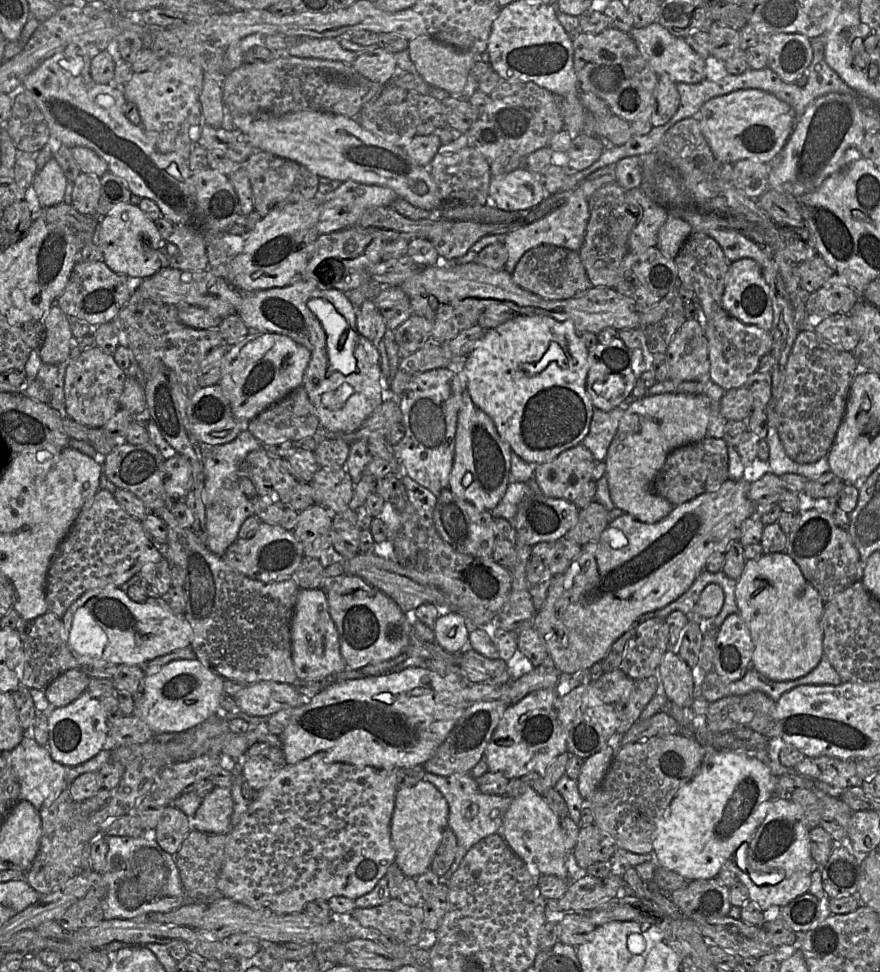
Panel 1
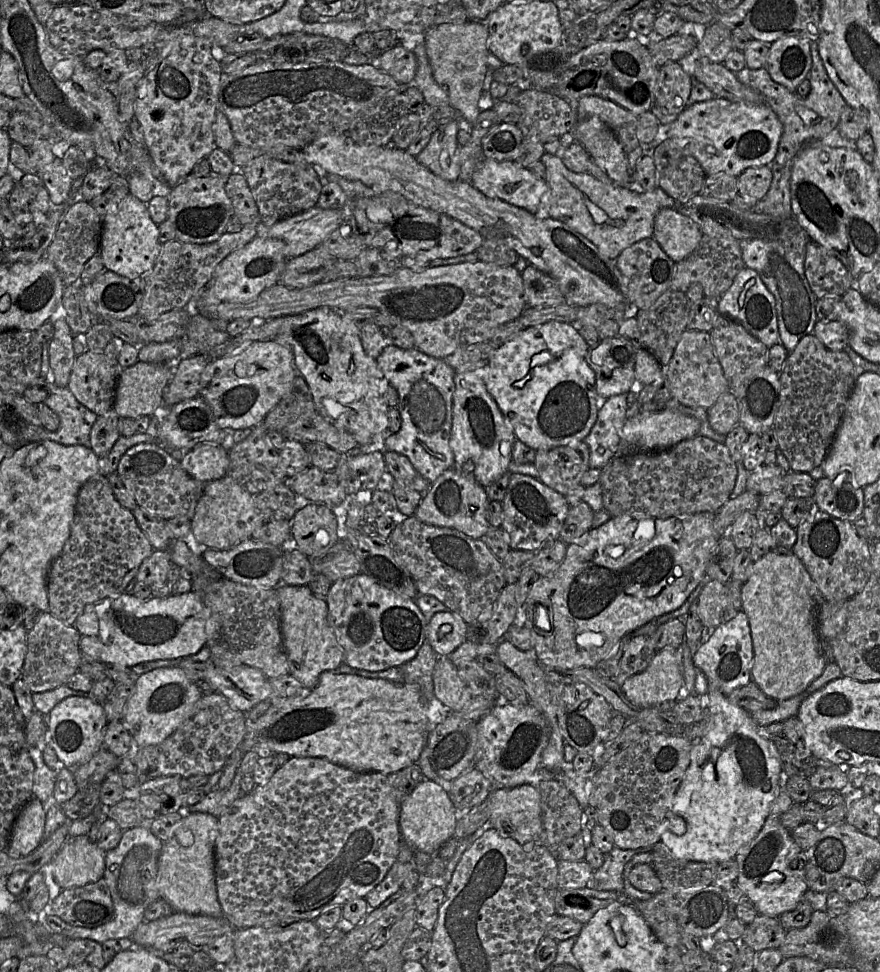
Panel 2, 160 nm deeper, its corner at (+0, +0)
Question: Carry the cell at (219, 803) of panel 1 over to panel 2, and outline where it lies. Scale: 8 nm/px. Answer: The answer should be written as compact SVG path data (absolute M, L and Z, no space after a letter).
M324 671L310 690L307 697L276 699L272 696L271 706L255 722L248 719L245 713L246 735L228 759L215 789L225 790L231 785L243 755L250 750L257 753L259 750L271 750L274 755L286 753L290 757L316 758L355 771L379 772L384 775L417 762L430 732L430 722L427 719L428 700L417 684L393 683L385 679Z

